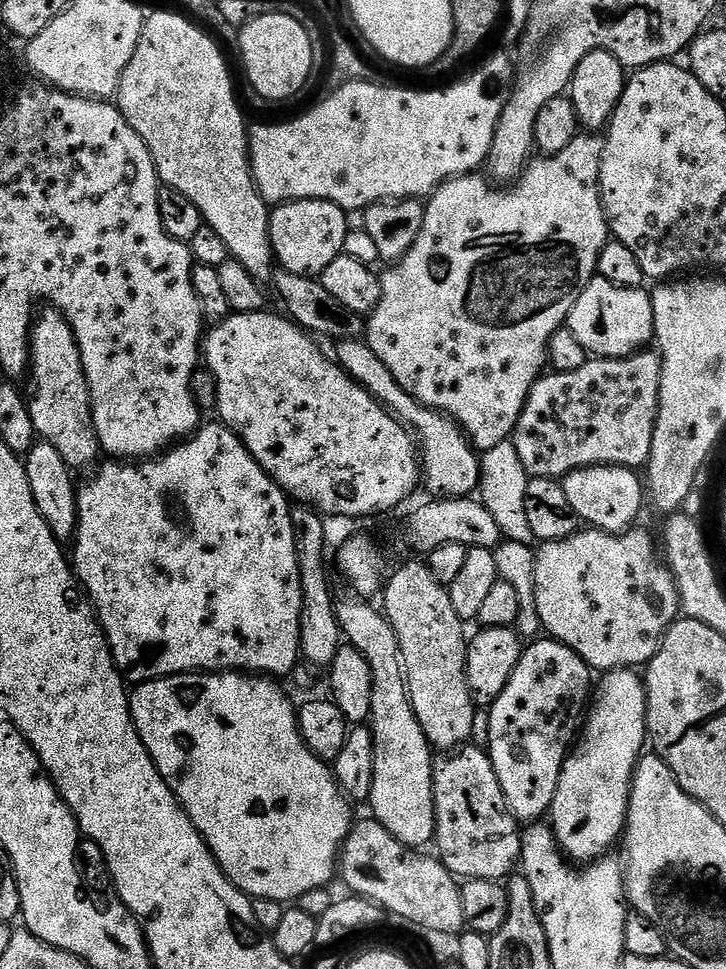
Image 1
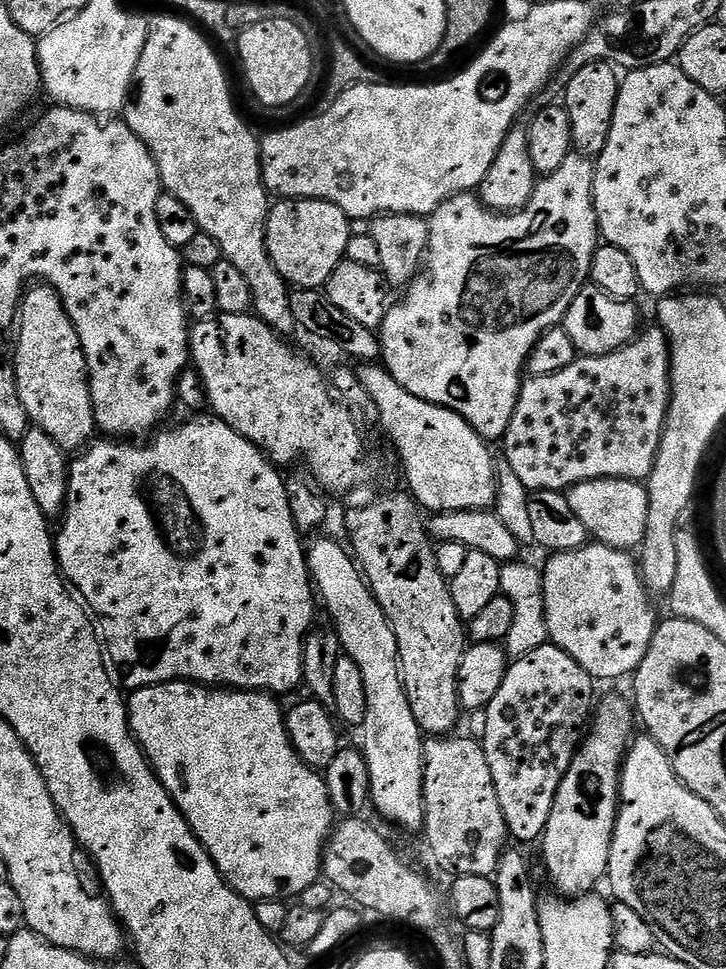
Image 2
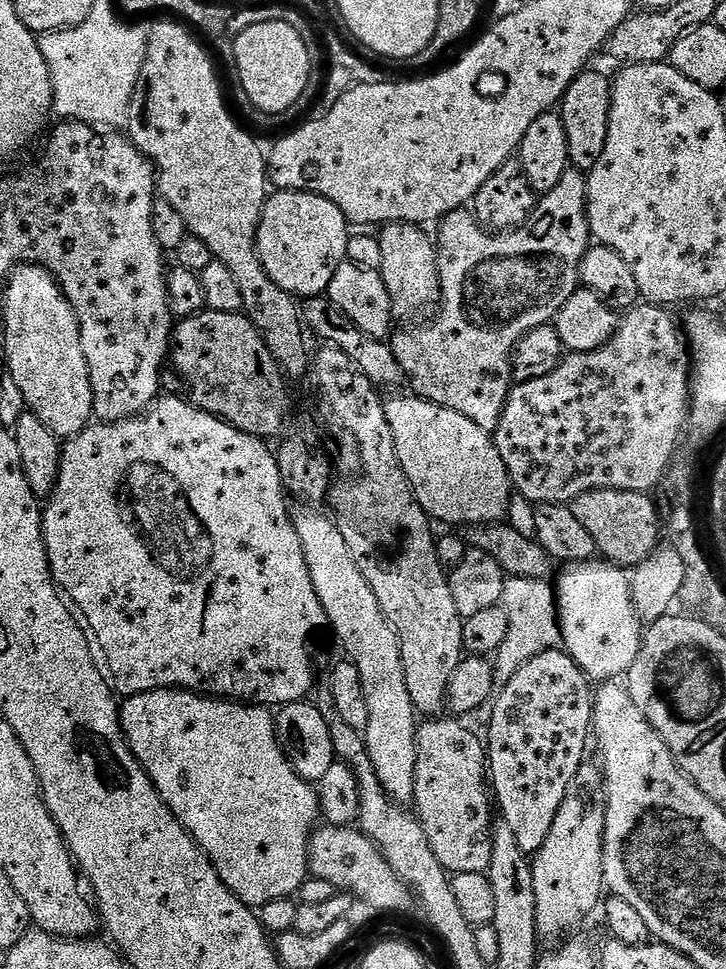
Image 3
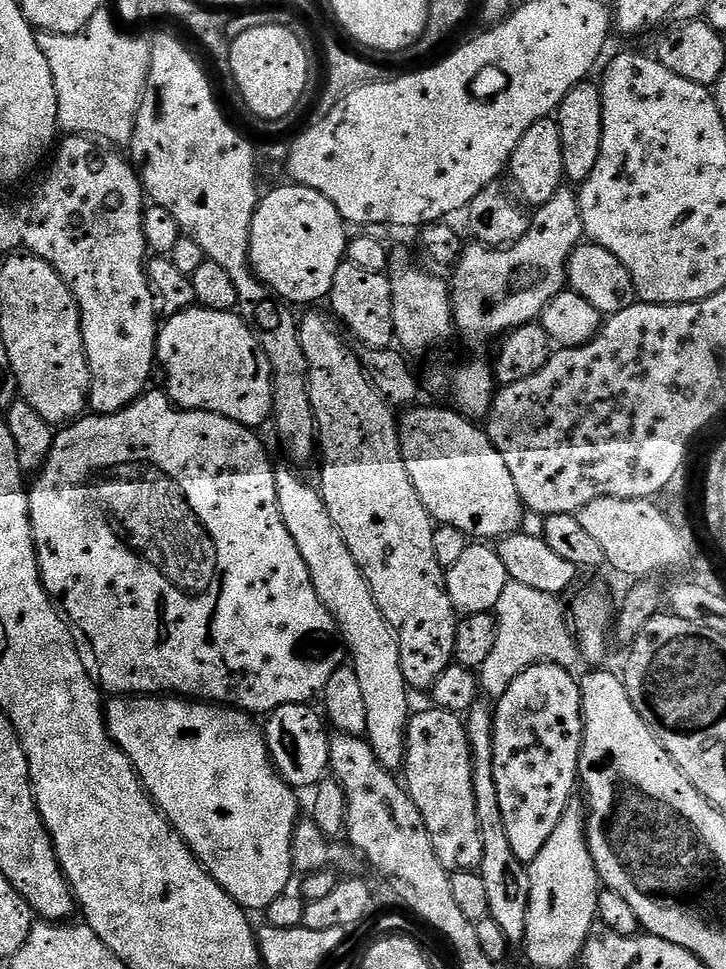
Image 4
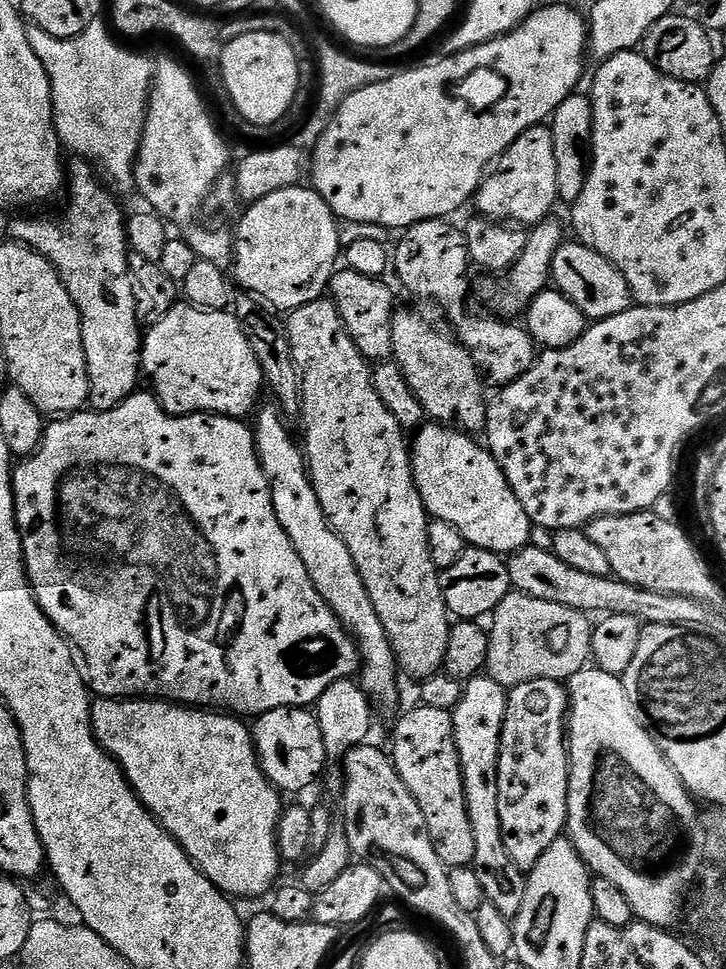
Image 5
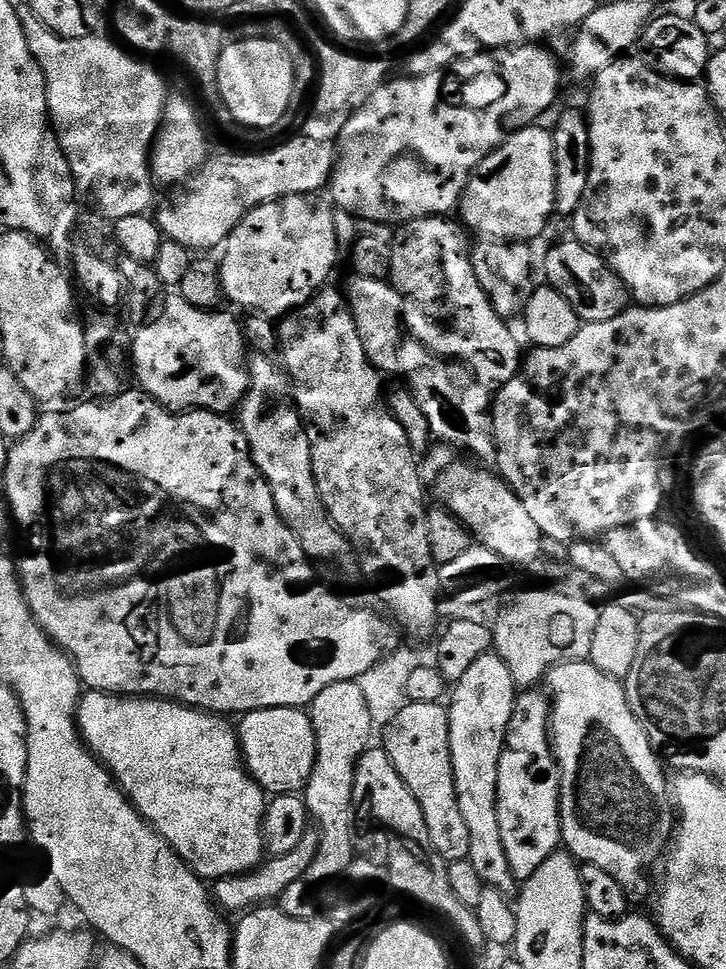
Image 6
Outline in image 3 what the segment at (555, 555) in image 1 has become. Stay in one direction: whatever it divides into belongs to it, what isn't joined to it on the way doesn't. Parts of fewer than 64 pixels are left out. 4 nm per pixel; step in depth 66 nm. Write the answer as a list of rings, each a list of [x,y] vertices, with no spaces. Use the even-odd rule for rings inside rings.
[[[603,558],[577,560],[569,563],[554,580],[556,609],[560,619],[560,629],[564,643],[563,651],[581,668],[592,682],[616,682],[634,666],[634,658],[638,658],[640,644],[644,641],[642,621],[632,601],[630,576],[621,565],[611,563]]]

